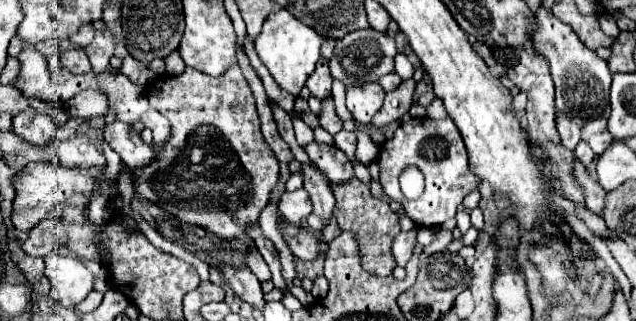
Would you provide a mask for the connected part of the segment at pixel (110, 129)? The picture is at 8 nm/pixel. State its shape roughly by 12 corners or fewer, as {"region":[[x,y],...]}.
{"region":[[129,124],[105,126],[105,140],[121,154],[131,170],[155,160],[151,146]]}

